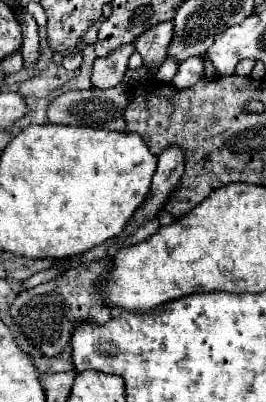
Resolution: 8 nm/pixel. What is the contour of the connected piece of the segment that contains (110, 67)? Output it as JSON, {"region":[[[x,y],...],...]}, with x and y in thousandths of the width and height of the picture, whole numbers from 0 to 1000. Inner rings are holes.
{"region":[[[481,109],[481,114],[436,119],[421,134],[391,144],[361,144],[353,169],[346,169],[346,209],[368,219],[451,209],[474,179],[474,154],[504,124],[511,124],[504,109]]]}

